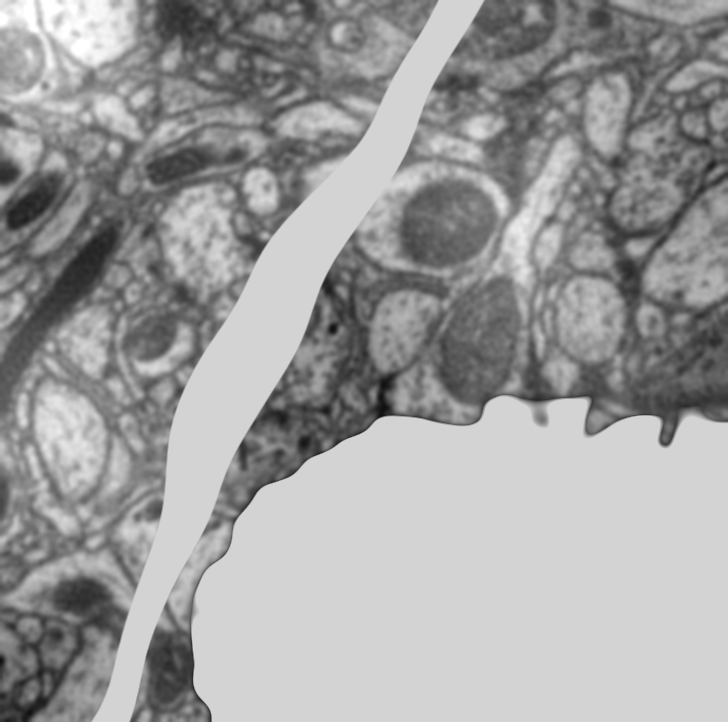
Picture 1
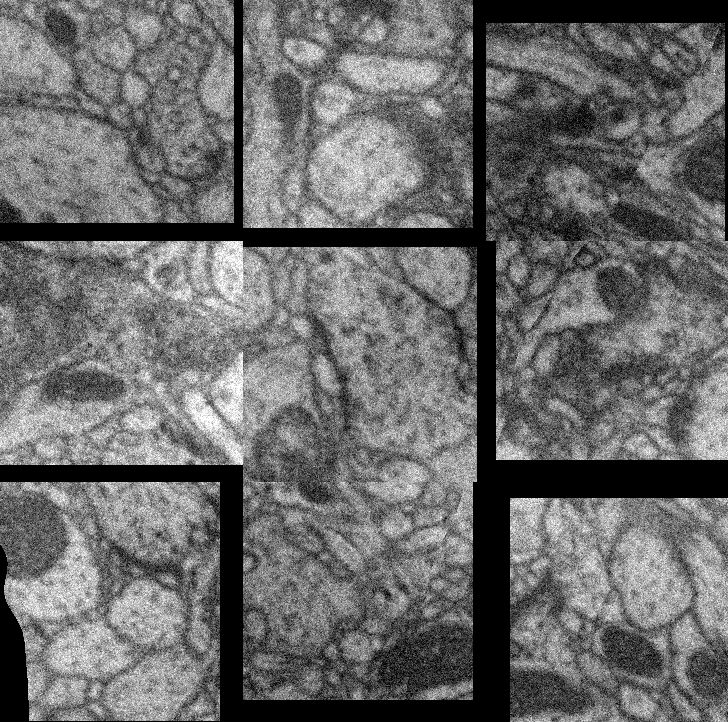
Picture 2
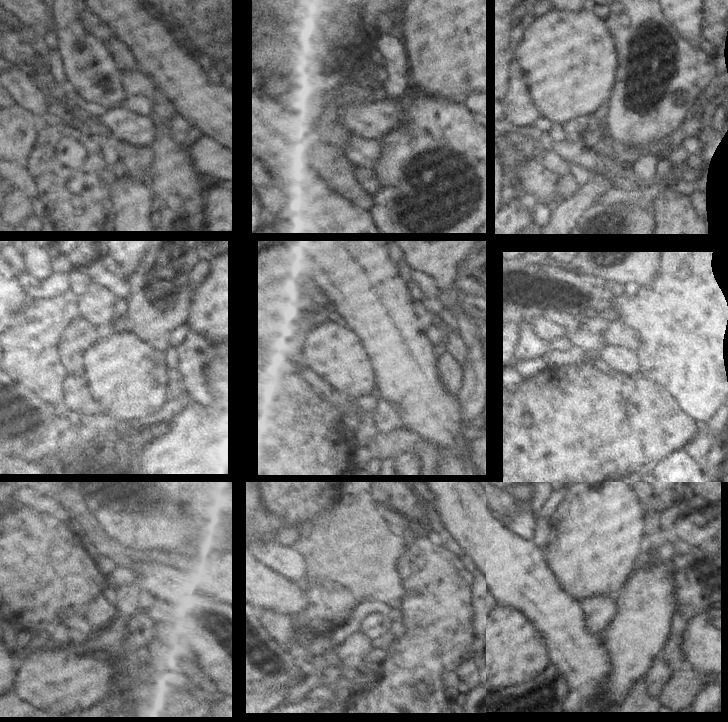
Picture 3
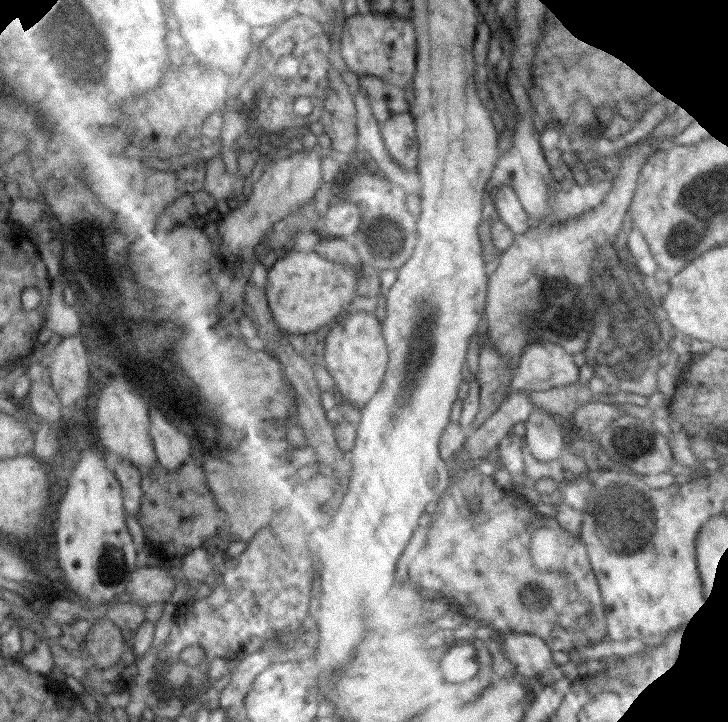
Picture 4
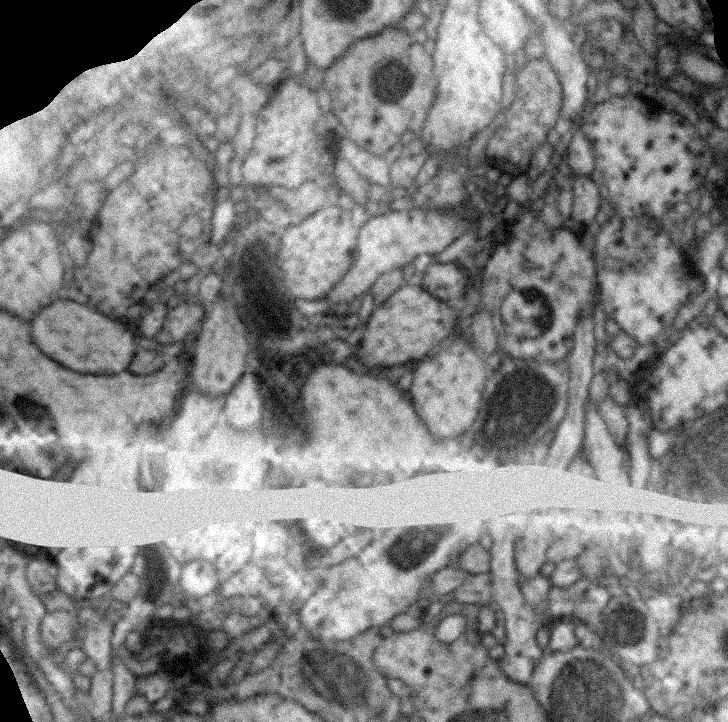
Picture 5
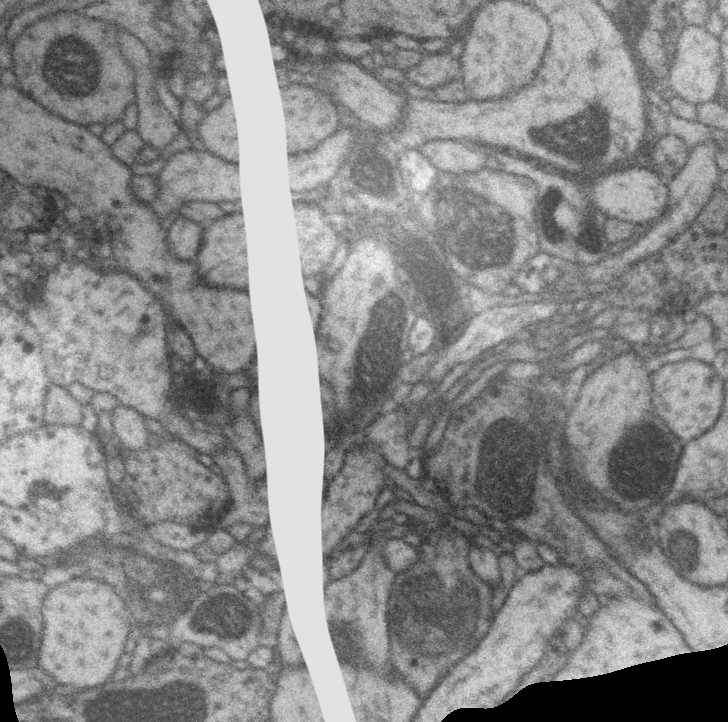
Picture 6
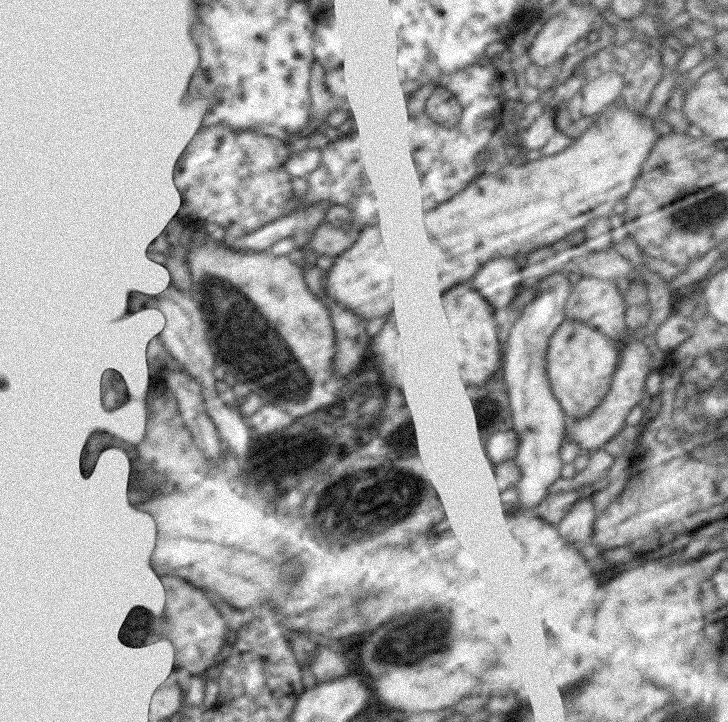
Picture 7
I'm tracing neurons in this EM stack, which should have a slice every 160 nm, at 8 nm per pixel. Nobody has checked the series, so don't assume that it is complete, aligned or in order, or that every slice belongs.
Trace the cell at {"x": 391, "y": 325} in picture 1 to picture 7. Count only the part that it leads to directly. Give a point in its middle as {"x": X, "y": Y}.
{"x": 533, "y": 206}

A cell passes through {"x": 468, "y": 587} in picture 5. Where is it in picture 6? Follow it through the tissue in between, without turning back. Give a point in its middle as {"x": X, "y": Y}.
{"x": 247, "y": 507}

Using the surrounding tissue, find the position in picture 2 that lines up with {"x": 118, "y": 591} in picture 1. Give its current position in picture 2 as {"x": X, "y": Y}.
{"x": 722, "y": 578}

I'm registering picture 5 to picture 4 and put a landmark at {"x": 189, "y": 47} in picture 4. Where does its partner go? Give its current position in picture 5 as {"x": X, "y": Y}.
{"x": 438, "y": 48}

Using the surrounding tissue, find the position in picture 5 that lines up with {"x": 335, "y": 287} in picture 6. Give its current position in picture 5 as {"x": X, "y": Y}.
{"x": 385, "y": 394}

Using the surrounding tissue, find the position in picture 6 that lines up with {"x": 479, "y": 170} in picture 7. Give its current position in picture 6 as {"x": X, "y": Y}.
{"x": 107, "y": 274}

